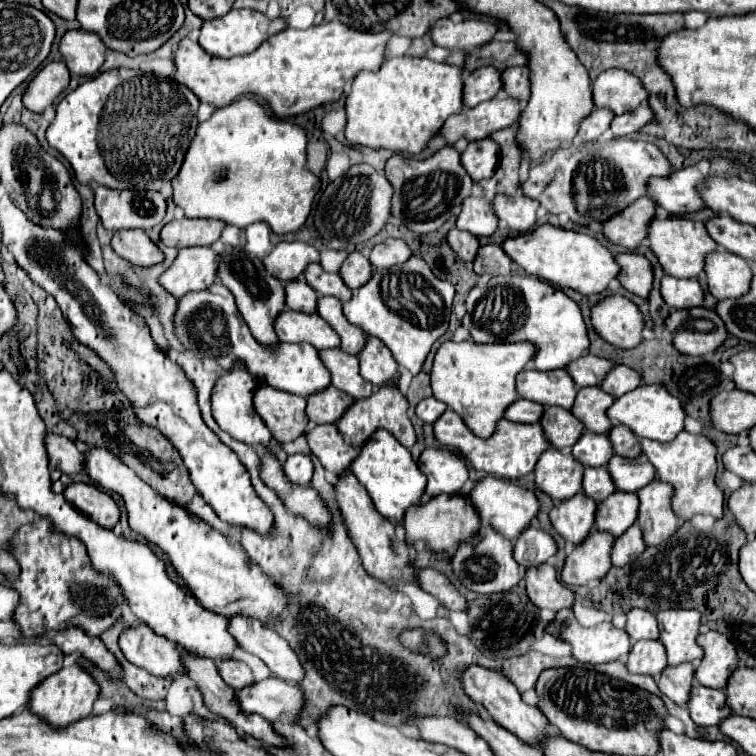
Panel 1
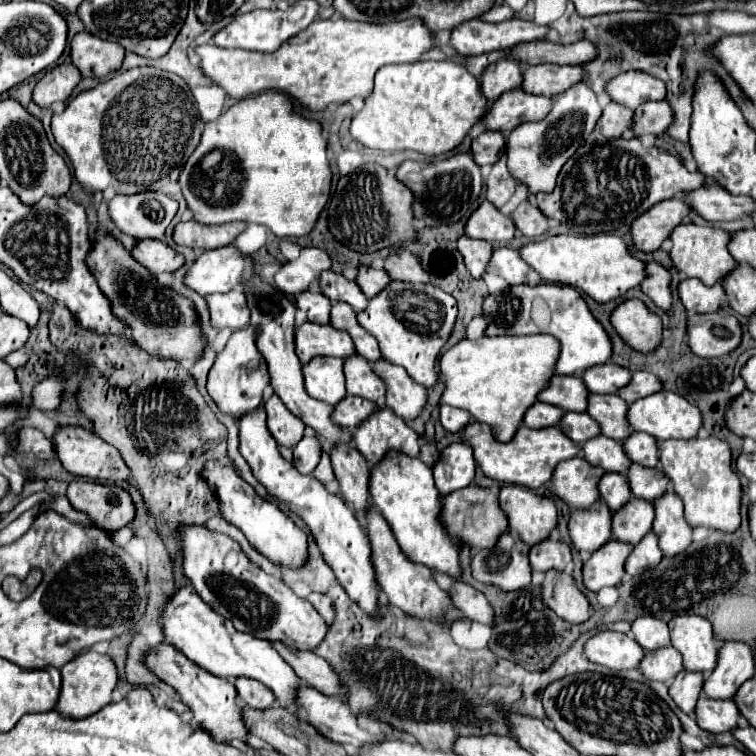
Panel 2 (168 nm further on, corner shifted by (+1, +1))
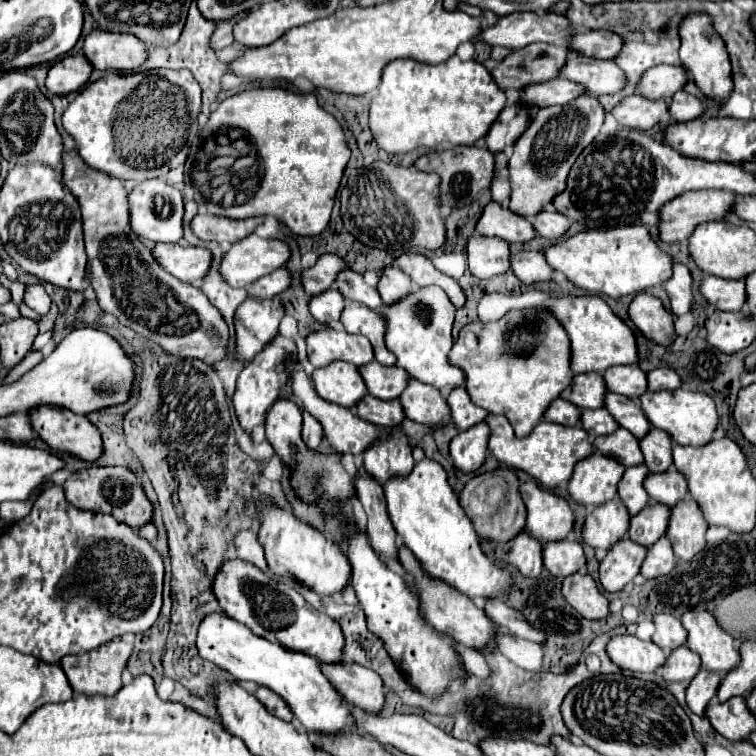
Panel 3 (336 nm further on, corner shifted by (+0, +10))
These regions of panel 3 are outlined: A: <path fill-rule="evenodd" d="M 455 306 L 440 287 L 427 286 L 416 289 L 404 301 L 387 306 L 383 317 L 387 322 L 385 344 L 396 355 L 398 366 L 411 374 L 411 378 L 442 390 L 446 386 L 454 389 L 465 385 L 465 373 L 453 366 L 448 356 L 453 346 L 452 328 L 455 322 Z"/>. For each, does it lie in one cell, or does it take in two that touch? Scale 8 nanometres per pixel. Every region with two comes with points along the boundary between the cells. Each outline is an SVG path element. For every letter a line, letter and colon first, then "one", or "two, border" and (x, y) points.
A: one

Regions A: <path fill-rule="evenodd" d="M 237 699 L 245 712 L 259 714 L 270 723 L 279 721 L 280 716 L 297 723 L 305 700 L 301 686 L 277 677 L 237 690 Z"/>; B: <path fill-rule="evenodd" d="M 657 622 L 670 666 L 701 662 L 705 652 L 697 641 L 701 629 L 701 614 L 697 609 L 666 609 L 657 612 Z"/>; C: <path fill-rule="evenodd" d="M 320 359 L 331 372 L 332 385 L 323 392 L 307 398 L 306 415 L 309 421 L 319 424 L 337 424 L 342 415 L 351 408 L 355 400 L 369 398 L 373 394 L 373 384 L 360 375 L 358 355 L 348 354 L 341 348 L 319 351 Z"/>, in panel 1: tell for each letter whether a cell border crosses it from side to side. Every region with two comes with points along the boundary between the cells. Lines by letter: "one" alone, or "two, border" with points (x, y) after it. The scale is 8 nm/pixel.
A: one
B: one
C: two, border (331, 385), (346, 391), (355, 399)

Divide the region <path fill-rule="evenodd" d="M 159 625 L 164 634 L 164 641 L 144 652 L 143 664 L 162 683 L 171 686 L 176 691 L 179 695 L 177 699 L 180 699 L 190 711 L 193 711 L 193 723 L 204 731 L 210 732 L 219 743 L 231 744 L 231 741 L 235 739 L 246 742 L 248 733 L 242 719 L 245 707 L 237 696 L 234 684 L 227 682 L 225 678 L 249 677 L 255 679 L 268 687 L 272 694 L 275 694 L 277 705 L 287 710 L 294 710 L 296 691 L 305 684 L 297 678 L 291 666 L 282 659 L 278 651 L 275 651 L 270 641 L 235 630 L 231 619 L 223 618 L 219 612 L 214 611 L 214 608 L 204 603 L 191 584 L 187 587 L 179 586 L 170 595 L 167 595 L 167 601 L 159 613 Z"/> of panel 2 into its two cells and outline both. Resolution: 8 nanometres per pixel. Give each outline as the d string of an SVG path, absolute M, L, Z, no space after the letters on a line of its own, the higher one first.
M191 584L187 587L179 586L167 595L167 601L159 613L159 625L164 634L163 640L170 642L204 671L221 678L255 679L275 694L277 705L294 710L296 691L305 684L297 678L291 666L275 651L270 641L235 630L231 619L223 618L204 603Z
M166 641L159 642L156 647L146 650L142 661L148 671L155 674L162 683L171 686L179 695L177 699L193 711L193 723L197 724L197 727L210 732L219 743L231 744L235 739L246 742L248 732L242 719L245 707L238 698L233 683L227 682L225 678L216 677L209 671L204 671Z

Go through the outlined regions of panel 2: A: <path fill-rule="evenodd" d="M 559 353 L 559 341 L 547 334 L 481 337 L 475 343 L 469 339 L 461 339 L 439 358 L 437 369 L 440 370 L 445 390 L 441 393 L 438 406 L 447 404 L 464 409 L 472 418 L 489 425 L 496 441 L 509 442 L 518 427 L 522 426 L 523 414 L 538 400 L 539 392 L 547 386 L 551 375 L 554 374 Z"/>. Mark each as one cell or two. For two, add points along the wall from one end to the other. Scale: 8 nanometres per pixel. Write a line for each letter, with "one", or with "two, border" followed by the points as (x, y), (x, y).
A: one

